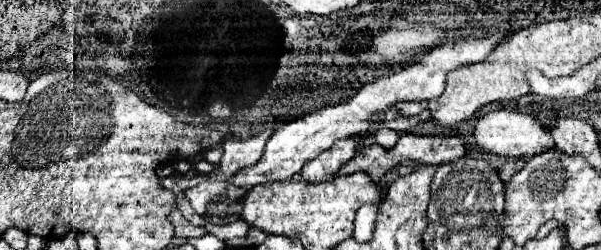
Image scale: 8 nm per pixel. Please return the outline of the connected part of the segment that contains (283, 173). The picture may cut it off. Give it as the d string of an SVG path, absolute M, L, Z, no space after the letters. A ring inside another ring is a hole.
M498 29L498 31L494 31L488 37L482 37L482 39L478 39L478 37L476 39L460 39L460 41L454 41L454 43L438 45L434 49L428 49L418 63L406 65L392 75L386 75L386 77L380 77L372 83L366 83L346 103L330 105L330 107L318 109L310 115L304 115L296 121L286 123L284 127L280 127L278 131L272 133L272 137L268 139L268 143L264 147L262 159L254 167L246 167L246 169L238 171L232 177L232 183L238 185L238 187L244 187L244 189L250 189L258 183L264 183L264 179L268 179L268 181L290 179L292 175L300 173L300 169L310 159L318 157L322 151L332 147L334 141L344 139L344 137L352 137L352 135L358 135L358 133L367 133L370 128L370 121L384 121L386 113L396 103L400 103L400 101L426 101L426 99L440 97L442 91L444 91L444 79L446 79L448 71L452 71L460 65L468 65L468 63L476 63L476 61L486 59L494 51L494 47L498 43L502 43L506 37L508 37L508 33L504 29Z

